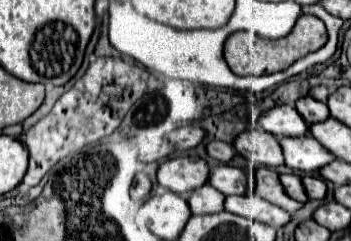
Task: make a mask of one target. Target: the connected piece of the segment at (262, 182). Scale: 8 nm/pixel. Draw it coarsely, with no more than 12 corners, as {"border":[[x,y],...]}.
{"border":[[257,168],[255,190],[259,198],[293,214],[303,204],[283,192],[279,172]]}

